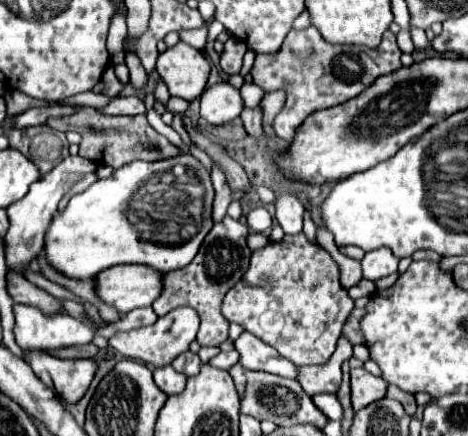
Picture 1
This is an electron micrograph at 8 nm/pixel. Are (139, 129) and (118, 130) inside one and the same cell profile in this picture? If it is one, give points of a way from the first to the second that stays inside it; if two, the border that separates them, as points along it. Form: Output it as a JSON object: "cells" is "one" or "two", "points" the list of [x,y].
{"cells":"one","points":[[128,128]]}

